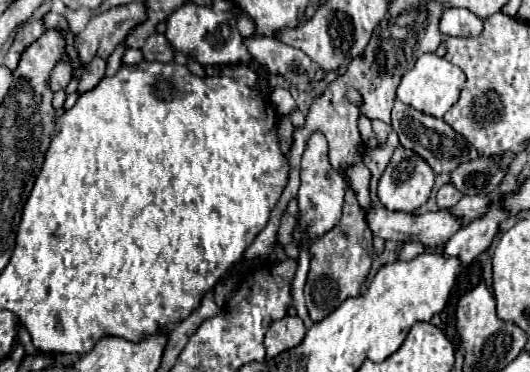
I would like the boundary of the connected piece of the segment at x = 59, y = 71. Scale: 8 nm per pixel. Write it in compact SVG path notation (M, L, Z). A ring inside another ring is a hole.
M61 60L61 62L53 68L53 72L51 72L49 88L51 88L53 92L57 92L57 90L65 90L71 78L73 78L73 70L71 70L71 66L69 66L65 60Z

